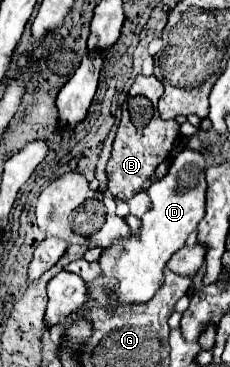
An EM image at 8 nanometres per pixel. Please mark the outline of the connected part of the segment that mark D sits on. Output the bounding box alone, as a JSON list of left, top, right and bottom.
[77,148,205,312]

